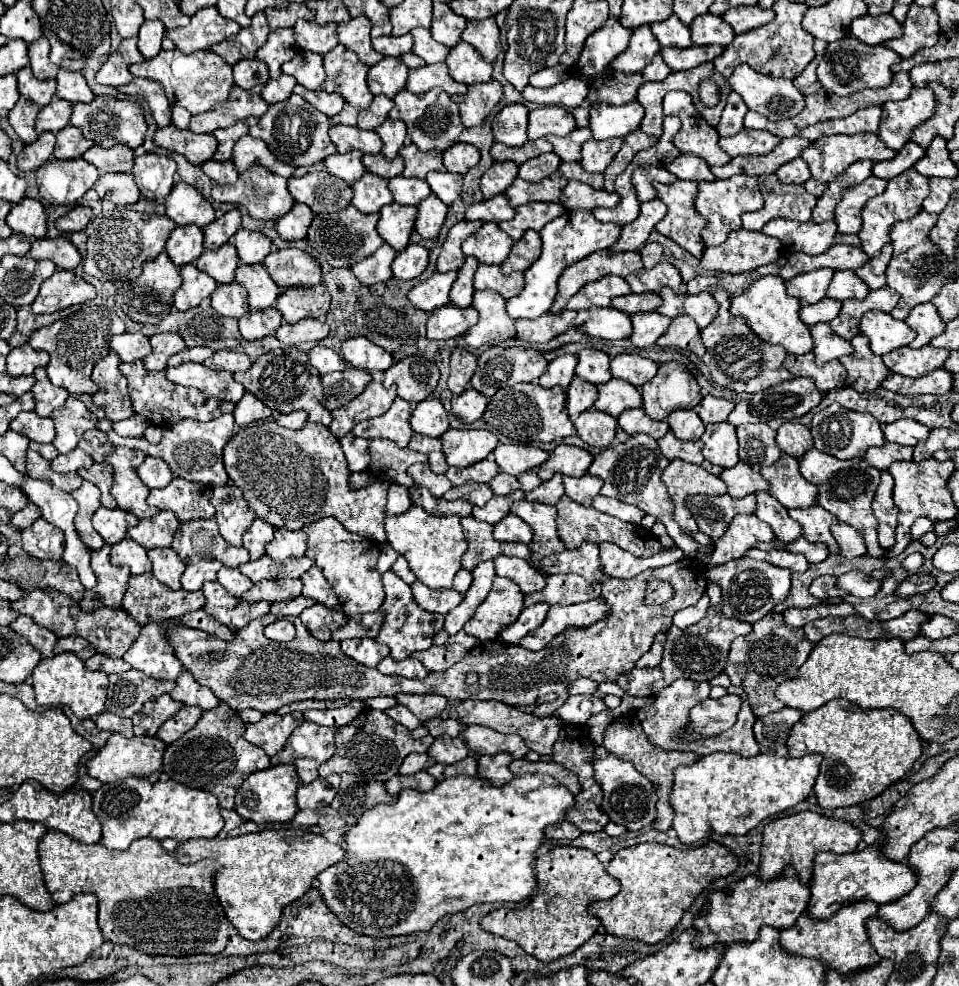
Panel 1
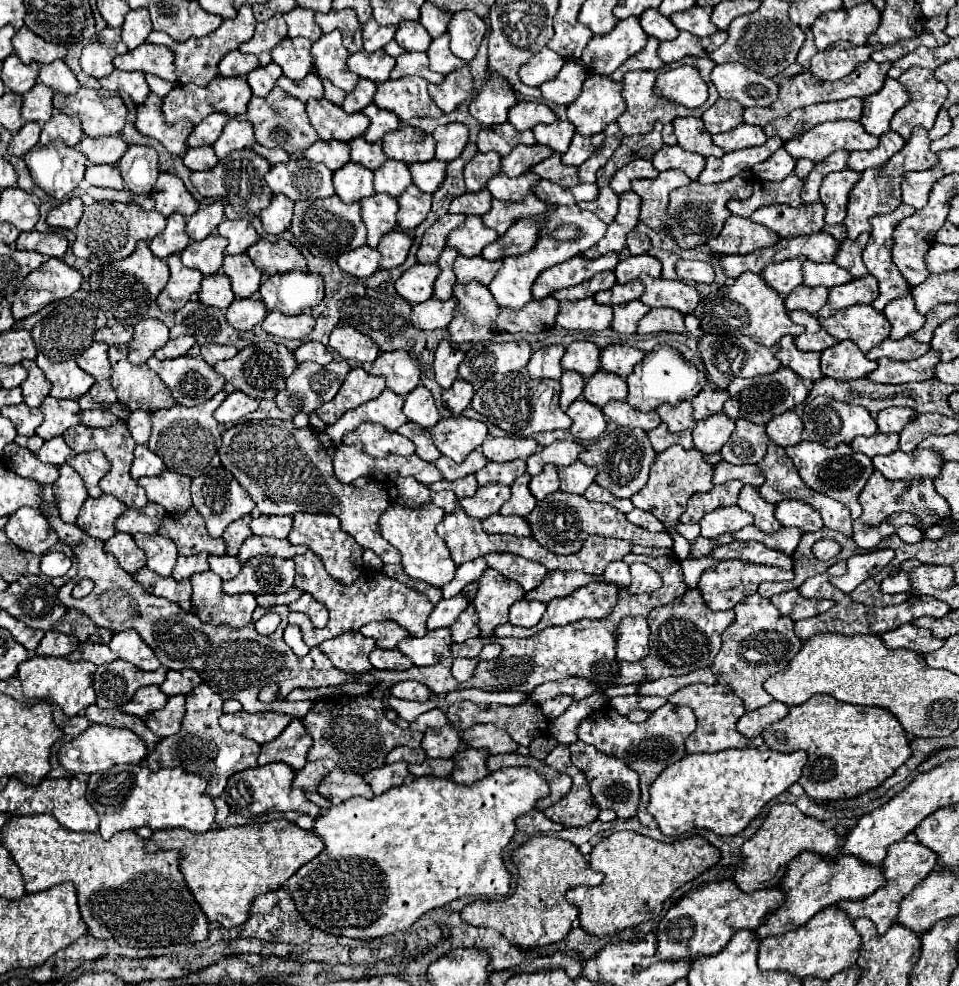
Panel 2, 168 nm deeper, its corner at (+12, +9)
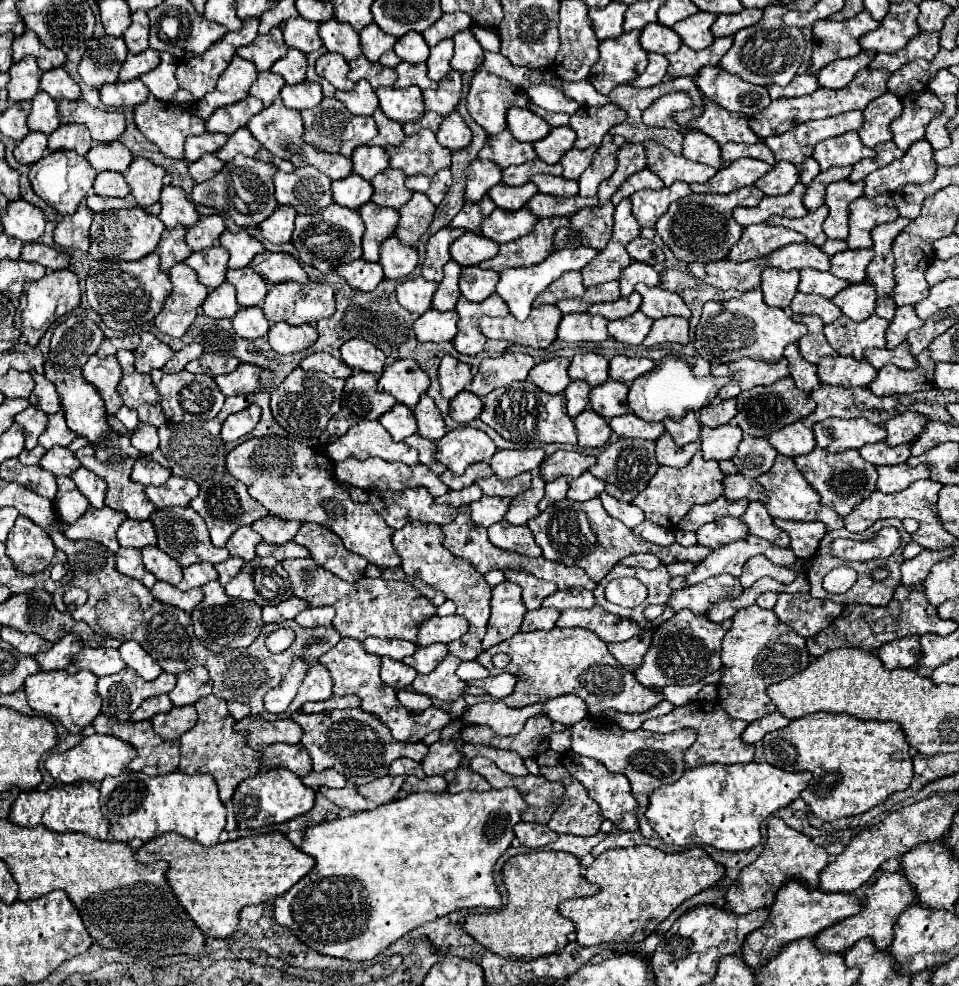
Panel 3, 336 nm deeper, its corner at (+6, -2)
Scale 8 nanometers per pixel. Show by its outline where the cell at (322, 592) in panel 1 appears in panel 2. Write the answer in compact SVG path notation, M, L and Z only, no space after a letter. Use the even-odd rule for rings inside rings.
M313 551L293 557L293 561L297 565L295 567L295 587L303 589L305 593L311 593L319 603L327 605L327 609L329 609L327 627L322 629L315 628L309 619L304 618L299 612L289 613L289 624L299 627L304 642L310 648L319 646L323 639L331 639L345 631L359 631L363 625L367 625L371 621L385 621L385 619L397 621L413 637L423 637L427 633L425 623L427 623L429 613L433 611L433 603L427 601L427 597L419 595L415 589L409 589L409 587L401 585L399 581L383 575L383 571L373 571L373 569L365 571L363 575L359 575L359 579L355 583L351 583L349 587L343 587L337 581L333 581L333 577L327 575L321 559Z

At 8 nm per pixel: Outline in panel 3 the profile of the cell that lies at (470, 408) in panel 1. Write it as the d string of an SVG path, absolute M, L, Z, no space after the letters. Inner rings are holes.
M467 390L461 392L457 398L453 398L451 404L449 404L449 414L451 414L451 418L453 418L455 422L459 422L461 426L465 426L465 424L469 424L471 420L479 418L481 410L483 410L481 398L475 396L473 392L467 392Z

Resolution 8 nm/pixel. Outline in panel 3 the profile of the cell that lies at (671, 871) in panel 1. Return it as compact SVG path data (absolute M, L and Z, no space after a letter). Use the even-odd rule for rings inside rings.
M631 846L631 848L615 848L599 854L593 864L585 870L585 880L599 886L599 892L589 898L565 900L559 904L561 916L575 922L577 942L581 946L595 946L601 942L643 942L657 924L661 924L679 904L687 898L715 886L725 876L725 868L711 860L703 848L691 848L675 854L665 854L651 846Z

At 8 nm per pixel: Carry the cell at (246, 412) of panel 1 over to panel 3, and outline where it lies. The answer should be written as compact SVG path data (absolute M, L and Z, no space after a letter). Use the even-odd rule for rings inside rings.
M251 404L249 408L245 408L245 410L237 412L237 414L231 414L223 422L221 440L223 442L231 442L231 440L239 440L241 436L249 434L257 426L259 416L261 416L261 408L257 404Z

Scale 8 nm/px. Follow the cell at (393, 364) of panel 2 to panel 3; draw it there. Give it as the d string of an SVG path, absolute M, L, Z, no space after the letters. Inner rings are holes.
M395 360L385 366L379 378L379 392L395 396L399 404L413 408L421 394L429 388L429 376L415 360Z

